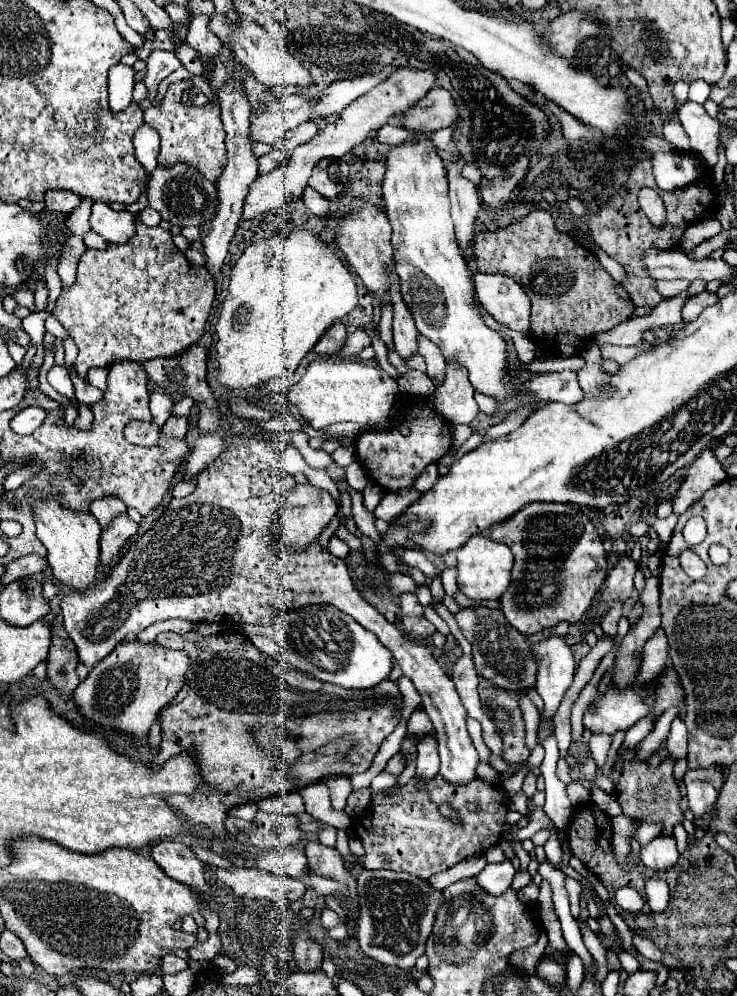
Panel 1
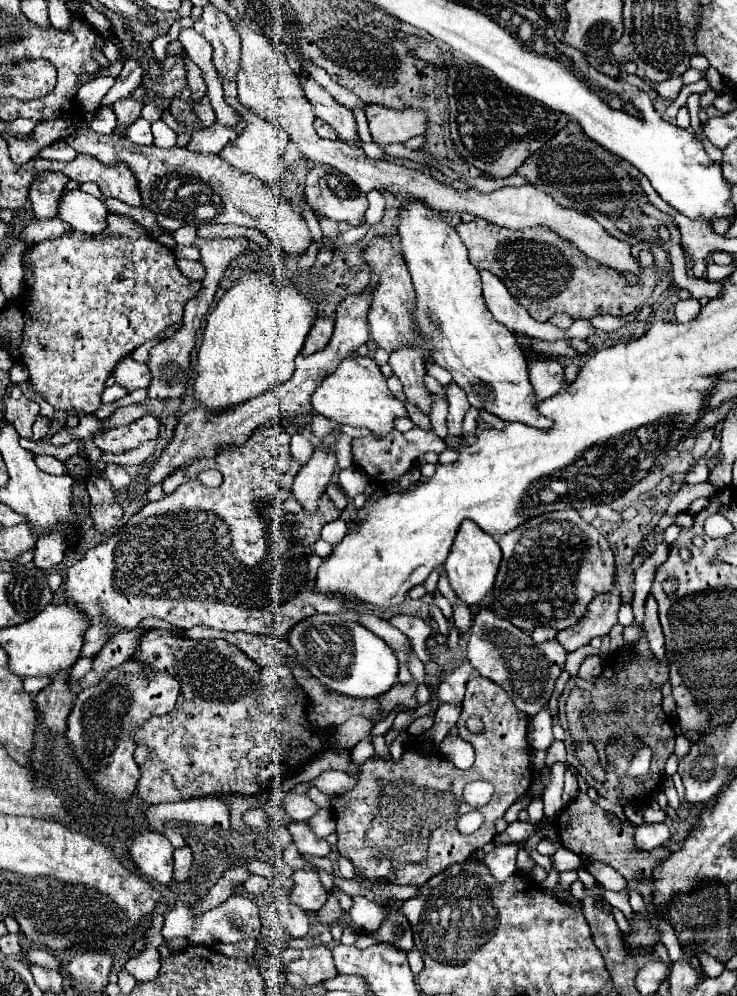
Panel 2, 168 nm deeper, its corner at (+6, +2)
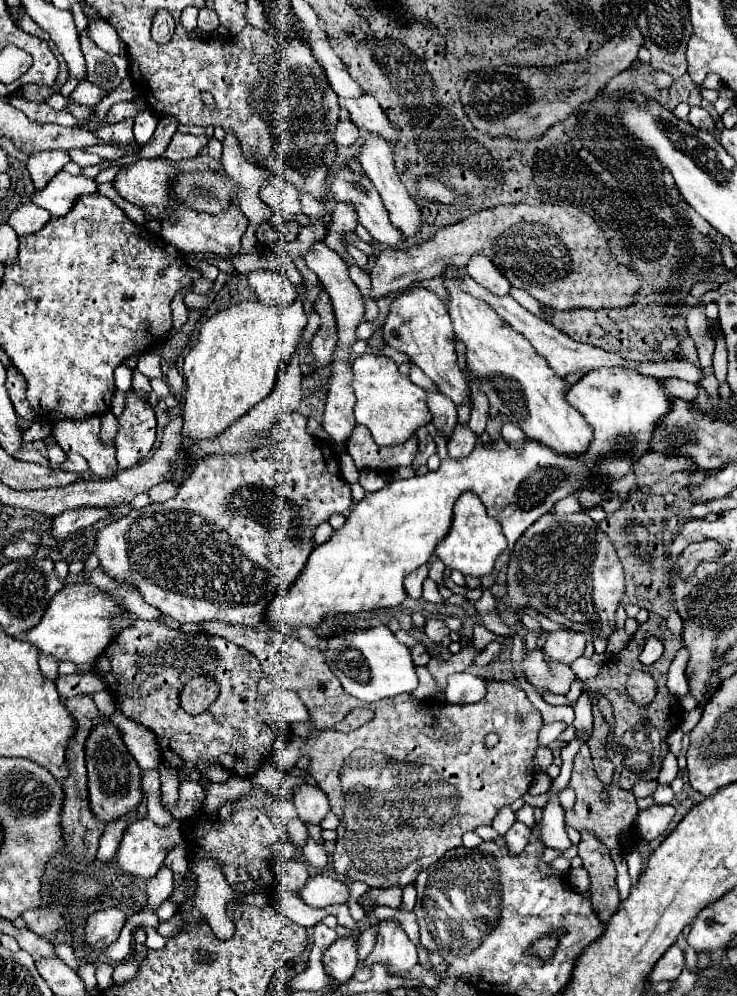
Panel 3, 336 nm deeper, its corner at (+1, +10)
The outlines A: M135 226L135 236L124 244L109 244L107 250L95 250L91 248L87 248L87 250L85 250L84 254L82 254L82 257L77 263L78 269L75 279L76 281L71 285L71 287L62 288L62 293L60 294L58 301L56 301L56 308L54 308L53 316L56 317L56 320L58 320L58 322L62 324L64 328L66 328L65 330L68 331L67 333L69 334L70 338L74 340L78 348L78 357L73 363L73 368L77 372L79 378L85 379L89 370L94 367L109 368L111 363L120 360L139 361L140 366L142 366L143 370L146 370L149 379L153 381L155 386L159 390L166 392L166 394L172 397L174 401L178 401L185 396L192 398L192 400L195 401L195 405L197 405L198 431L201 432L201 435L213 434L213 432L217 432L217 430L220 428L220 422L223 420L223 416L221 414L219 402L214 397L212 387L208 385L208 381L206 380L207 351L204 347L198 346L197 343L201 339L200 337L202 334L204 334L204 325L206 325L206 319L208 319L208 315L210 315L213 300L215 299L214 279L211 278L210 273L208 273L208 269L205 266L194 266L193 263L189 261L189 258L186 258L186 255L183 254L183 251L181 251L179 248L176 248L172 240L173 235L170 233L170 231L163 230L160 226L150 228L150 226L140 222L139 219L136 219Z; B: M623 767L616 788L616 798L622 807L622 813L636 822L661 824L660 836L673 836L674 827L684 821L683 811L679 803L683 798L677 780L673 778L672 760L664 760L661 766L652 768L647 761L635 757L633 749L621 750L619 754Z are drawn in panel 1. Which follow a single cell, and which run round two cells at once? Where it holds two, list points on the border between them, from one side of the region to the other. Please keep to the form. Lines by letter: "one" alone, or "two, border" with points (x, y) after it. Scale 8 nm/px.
A: two, border (196, 345), (193, 344), (176, 357), (156, 357), (139, 362)
B: one

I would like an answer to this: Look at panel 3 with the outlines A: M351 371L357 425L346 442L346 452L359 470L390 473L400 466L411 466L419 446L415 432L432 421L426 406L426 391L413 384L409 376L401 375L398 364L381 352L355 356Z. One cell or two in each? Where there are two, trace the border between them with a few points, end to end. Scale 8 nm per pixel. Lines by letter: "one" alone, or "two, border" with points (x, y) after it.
A: two, border (357, 424), (362, 424), (370, 432), (371, 437), (382, 445), (400, 443), (414, 433)

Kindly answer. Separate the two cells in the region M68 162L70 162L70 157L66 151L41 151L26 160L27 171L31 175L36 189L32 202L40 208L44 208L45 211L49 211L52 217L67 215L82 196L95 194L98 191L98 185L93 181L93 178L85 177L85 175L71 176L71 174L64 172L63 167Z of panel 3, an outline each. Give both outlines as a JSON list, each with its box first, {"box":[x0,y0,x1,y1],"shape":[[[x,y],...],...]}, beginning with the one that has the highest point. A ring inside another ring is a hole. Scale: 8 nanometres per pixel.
[{"box":[26,151,70,191],"shape":[[[41,151],[31,155],[26,167],[36,191],[42,191],[68,162],[70,157],[66,151]]]},{"box":[32,171,98,217],"shape":[[[61,171],[42,191],[33,193],[32,202],[49,211],[52,217],[63,217],[73,210],[74,204],[77,204],[82,196],[95,194],[97,191],[98,185],[93,178],[85,175],[71,176]]]}]

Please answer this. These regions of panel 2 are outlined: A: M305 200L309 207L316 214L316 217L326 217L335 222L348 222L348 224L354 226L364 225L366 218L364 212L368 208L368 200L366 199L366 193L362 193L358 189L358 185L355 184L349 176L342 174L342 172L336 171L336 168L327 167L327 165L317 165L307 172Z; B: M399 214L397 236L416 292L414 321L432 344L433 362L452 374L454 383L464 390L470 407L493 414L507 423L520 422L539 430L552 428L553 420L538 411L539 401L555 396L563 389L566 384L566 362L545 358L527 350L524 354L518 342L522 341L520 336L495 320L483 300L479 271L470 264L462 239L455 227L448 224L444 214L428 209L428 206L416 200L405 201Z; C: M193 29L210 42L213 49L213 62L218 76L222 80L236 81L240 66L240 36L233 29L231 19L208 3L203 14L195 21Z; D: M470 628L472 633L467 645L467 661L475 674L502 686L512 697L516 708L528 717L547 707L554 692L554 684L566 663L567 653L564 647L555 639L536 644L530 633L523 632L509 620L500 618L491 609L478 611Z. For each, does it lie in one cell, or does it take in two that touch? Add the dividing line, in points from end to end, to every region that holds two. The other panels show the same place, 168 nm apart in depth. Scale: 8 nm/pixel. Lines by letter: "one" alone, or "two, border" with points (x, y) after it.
A: one
B: two, border (528, 352), (528, 377), (534, 394), (539, 400)
C: one
D: one

